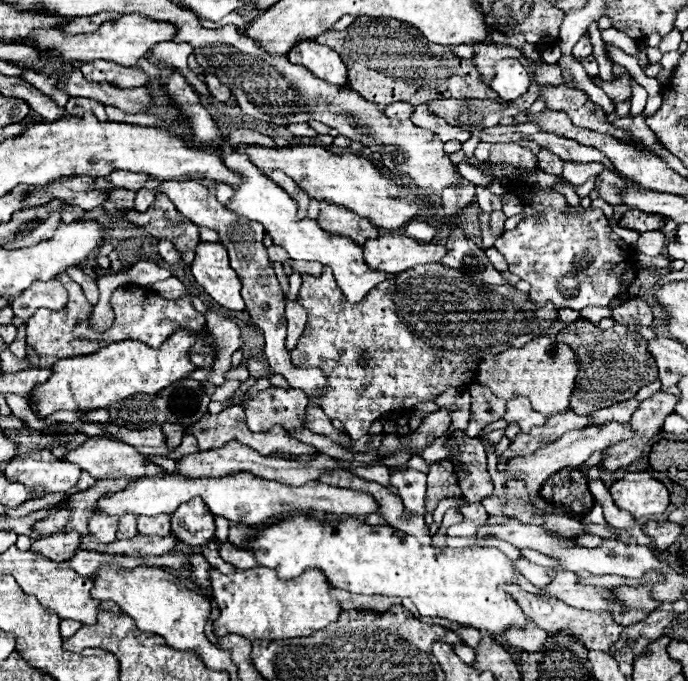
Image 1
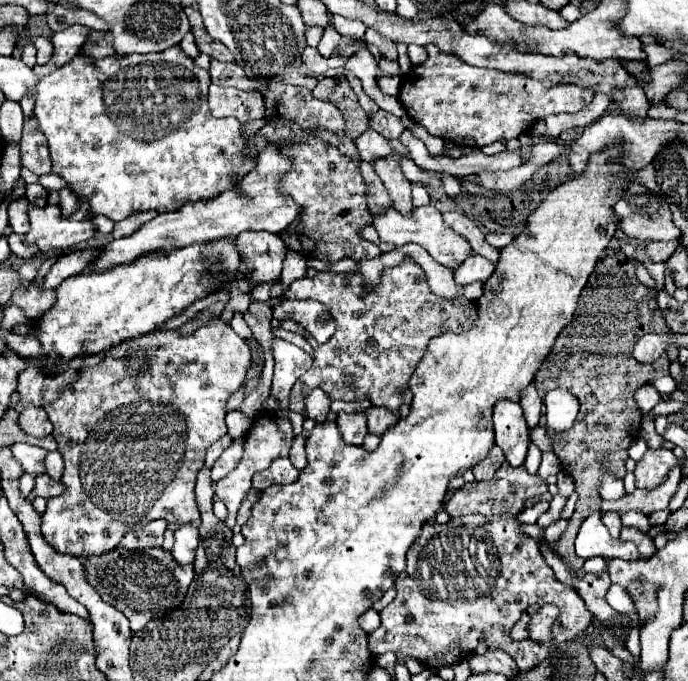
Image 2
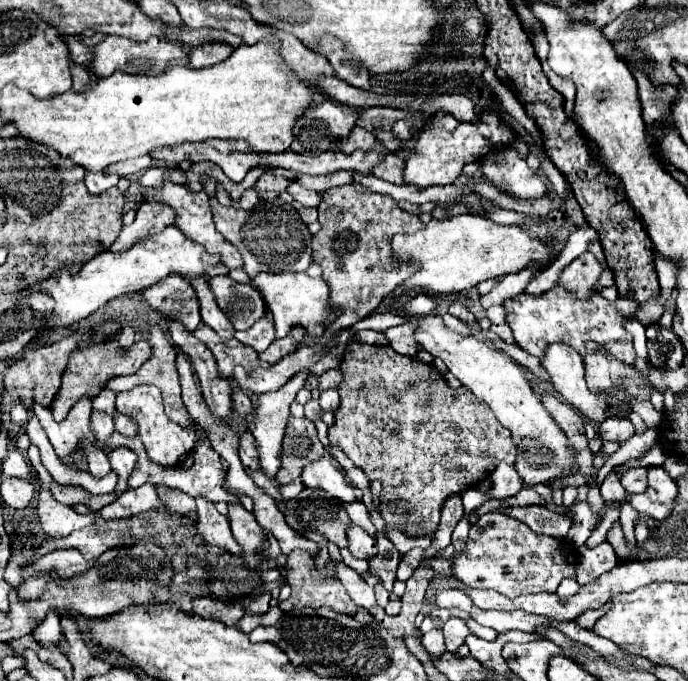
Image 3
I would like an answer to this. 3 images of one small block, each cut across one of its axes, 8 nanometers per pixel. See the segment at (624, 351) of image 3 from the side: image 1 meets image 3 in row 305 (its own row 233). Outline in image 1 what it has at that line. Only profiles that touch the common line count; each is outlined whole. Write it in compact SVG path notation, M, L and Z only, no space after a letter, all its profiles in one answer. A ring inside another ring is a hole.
M568 208L566 212L542 210L540 218L522 220L514 230L504 232L494 246L506 256L508 270L530 282L532 302L536 306L552 302L556 310L608 306L620 288L620 276L632 268L618 266L630 260L632 248L608 228L608 218L602 210L590 208ZM544 234L548 238L544 238ZM568 276L576 278L576 288L566 288L562 284Z

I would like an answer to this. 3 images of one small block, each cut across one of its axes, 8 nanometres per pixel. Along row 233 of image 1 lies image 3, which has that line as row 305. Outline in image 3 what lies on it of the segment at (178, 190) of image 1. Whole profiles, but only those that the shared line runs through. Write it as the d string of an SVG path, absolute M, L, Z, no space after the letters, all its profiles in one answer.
M214 276L208 284L216 304L230 318L236 330L248 330L258 318L264 316L264 300L252 286L240 284L230 276Z

